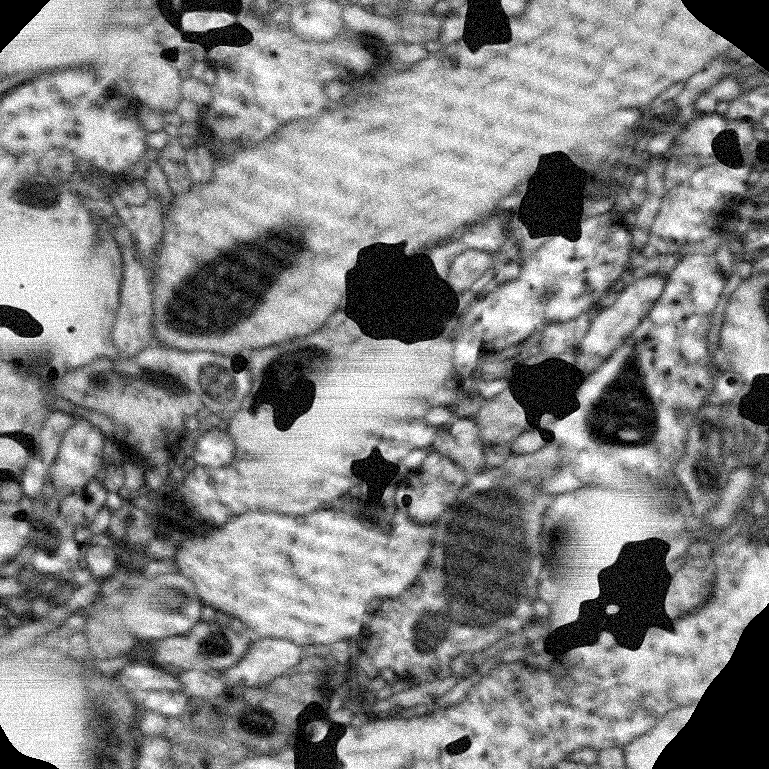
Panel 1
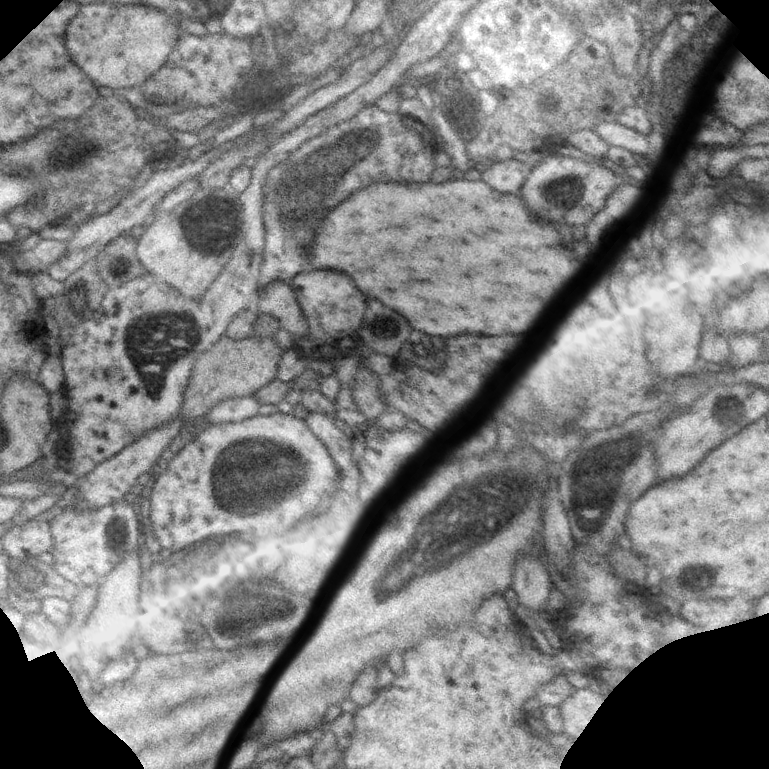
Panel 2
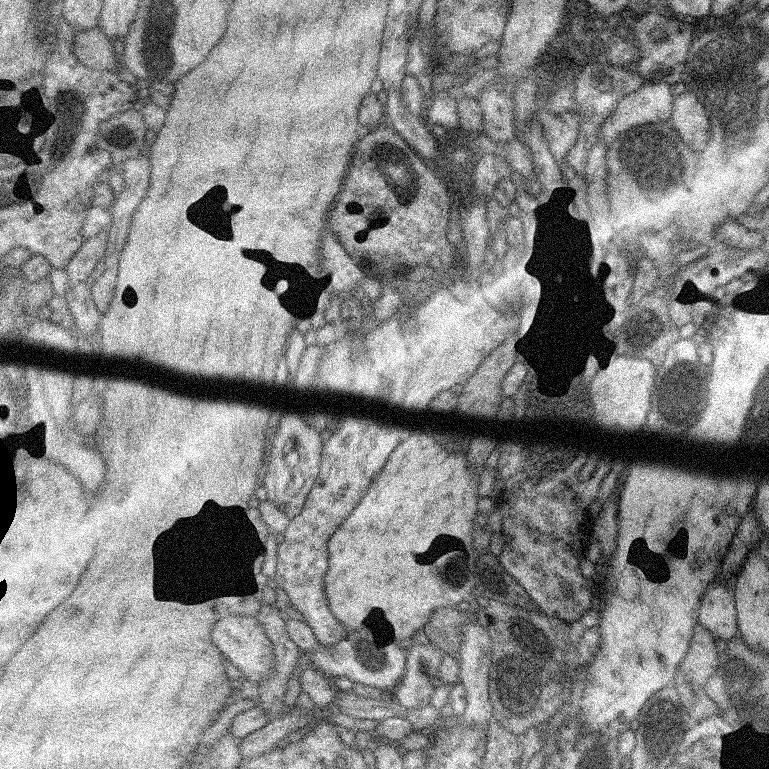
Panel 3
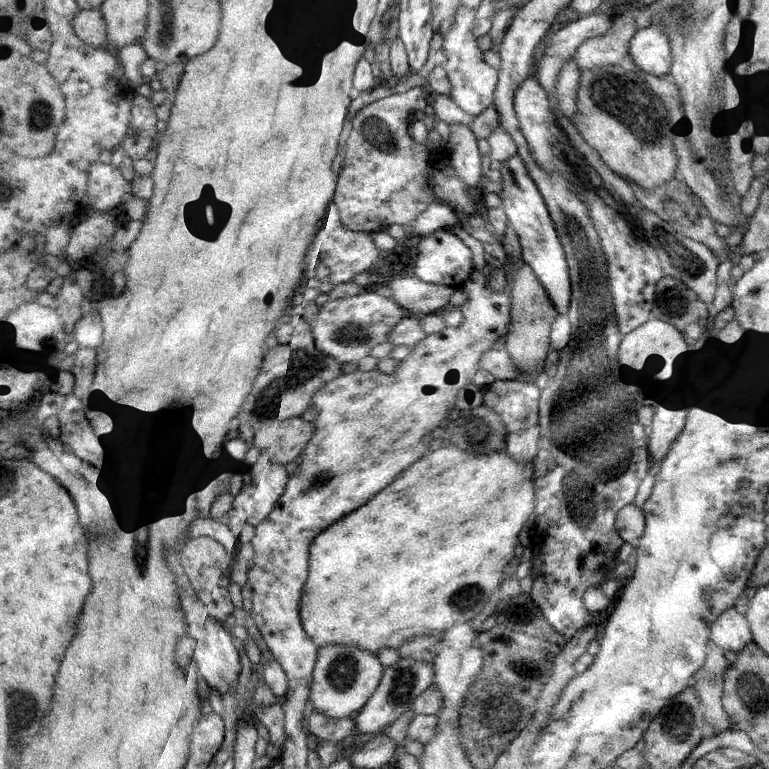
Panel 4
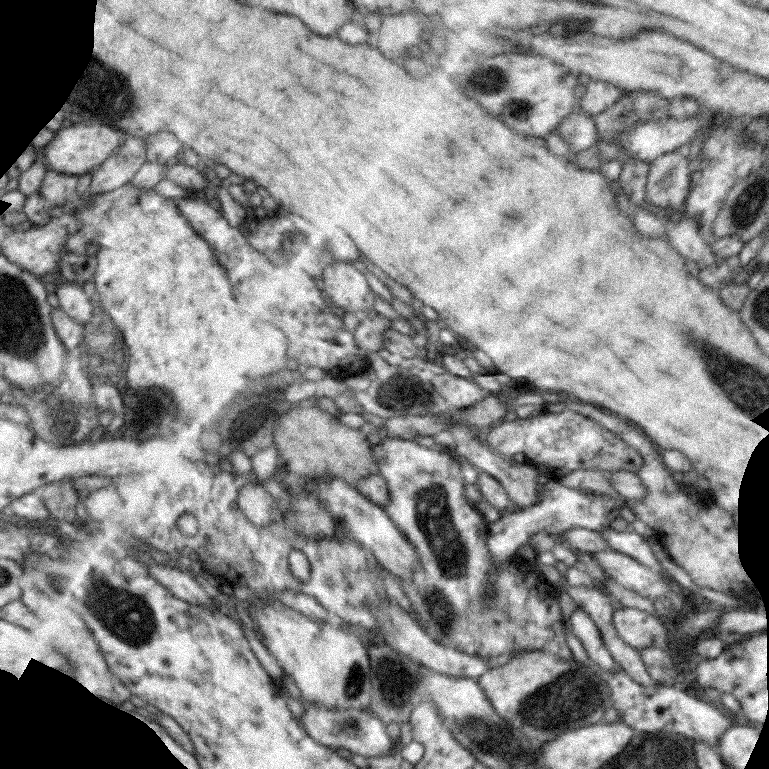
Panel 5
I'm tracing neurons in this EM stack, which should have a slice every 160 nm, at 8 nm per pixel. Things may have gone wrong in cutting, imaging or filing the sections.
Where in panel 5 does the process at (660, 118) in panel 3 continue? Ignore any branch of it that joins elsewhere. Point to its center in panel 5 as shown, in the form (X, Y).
(582, 628)

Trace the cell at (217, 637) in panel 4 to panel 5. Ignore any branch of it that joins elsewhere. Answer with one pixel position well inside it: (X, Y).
(75, 150)

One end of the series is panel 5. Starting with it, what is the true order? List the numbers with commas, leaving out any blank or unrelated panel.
5, 3, 4, 1, 2

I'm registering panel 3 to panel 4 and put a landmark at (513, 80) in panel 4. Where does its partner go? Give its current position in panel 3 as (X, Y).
(545, 106)

